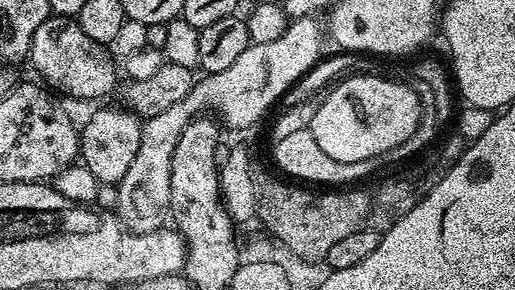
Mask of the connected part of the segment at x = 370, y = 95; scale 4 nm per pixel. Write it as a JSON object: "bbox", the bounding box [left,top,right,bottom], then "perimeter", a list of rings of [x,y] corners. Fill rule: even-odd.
{"bbox":[309,74,422,163],"perimeter":[[[351,74],[342,81],[336,82],[323,95],[321,109],[317,109],[317,113],[313,117],[309,128],[313,133],[313,138],[316,139],[317,145],[321,145],[322,151],[329,153],[329,157],[334,157],[336,161],[352,163],[389,153],[391,149],[396,149],[403,142],[408,141],[422,121],[422,101],[419,99],[418,93],[411,87],[410,82],[398,83],[395,79],[386,79],[383,75],[373,74]]]}

